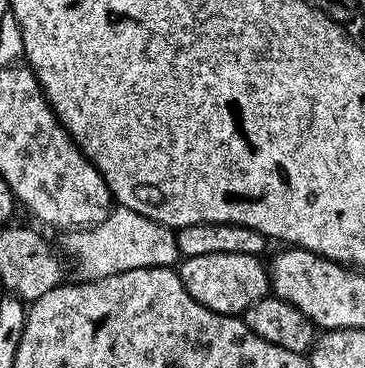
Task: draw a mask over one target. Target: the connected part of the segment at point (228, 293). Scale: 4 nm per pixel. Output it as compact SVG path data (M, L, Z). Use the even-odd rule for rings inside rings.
M200 254L195 258L185 257L179 263L178 273L188 294L191 294L192 298L195 298L196 302L206 309L225 316L240 316L252 302L262 300L263 297L269 295L271 289L269 271L262 262L259 257L246 254Z

